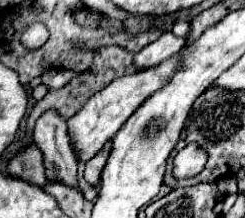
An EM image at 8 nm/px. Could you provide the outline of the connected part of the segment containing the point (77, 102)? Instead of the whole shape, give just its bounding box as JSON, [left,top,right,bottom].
[27,47,137,135]

